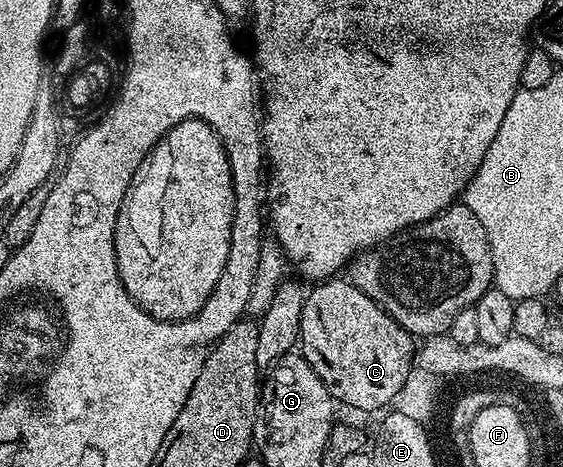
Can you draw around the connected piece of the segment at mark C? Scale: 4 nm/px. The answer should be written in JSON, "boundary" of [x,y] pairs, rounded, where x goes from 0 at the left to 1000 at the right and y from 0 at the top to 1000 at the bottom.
{"boundary":[[[584,595],[563,606],[556,625],[549,623],[536,655],[531,752],[552,779],[558,801],[572,809],[583,829],[591,859],[620,865],[625,874],[641,874],[647,882],[661,882],[666,874],[687,876],[689,863],[702,859],[725,820],[725,803],[735,790],[735,722],[709,690],[693,681],[679,655],[671,655],[643,621],[625,610],[623,597]]]}

